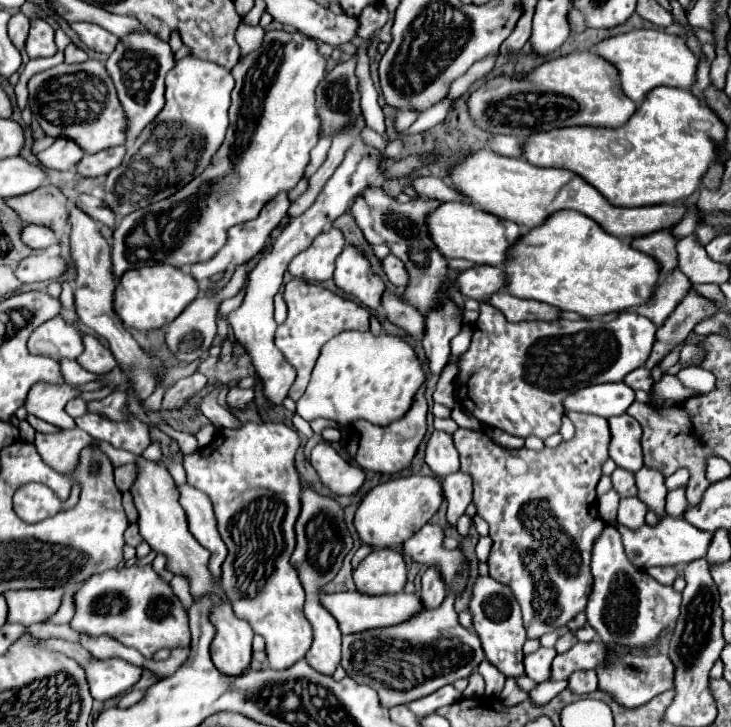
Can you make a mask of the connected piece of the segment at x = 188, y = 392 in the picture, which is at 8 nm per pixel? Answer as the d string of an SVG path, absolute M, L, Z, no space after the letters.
M200 372L180 378L170 388L166 388L162 408L164 410L182 410L192 400L192 396L196 396L204 386L206 386L206 376Z

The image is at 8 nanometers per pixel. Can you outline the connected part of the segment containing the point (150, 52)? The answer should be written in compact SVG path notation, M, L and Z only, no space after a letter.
M132 34L132 38L122 38L116 50L106 60L106 70L116 86L118 100L124 108L126 118L126 142L132 142L164 108L164 76L176 64L174 52L168 42L156 38L154 34Z

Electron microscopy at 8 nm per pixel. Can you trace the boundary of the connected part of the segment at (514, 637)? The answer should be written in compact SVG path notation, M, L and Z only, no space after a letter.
M478 578L476 586L474 586L474 598L470 602L470 610L474 616L474 628L482 640L482 648L486 652L486 658L506 676L512 674L516 678L526 676L524 672L524 654L522 654L522 646L526 642L526 630L522 624L522 610L520 604L516 600L516 596L512 594L512 590L500 582L496 582L494 578Z

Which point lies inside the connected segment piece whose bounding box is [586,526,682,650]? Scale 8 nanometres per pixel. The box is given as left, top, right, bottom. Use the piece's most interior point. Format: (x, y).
(628, 608)

